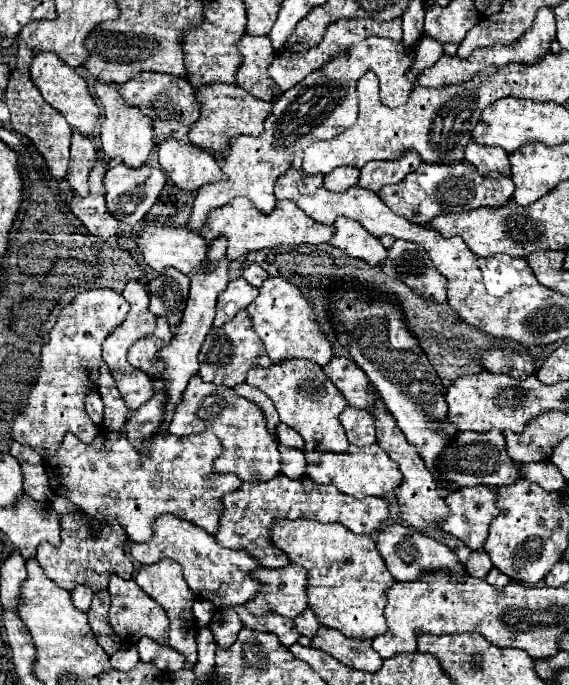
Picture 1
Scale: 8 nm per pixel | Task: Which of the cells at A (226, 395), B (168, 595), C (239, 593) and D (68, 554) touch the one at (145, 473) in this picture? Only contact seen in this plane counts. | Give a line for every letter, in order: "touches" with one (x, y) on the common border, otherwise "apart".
A: touches (220, 455)
B: apart
C: touches (177, 517)
D: touches (107, 520)

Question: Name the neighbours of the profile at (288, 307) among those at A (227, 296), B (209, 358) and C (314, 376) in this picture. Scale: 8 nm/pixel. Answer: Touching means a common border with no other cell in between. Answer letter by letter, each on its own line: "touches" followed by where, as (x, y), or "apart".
A: touches (254, 299)
B: touches (259, 337)
C: touches (301, 358)

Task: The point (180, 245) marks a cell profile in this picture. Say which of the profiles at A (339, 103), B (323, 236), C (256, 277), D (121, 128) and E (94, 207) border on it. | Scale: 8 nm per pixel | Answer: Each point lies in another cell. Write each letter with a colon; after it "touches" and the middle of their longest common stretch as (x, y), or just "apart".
A: touches (192, 230)
B: touches (204, 239)
C: apart
D: apart
E: apart

